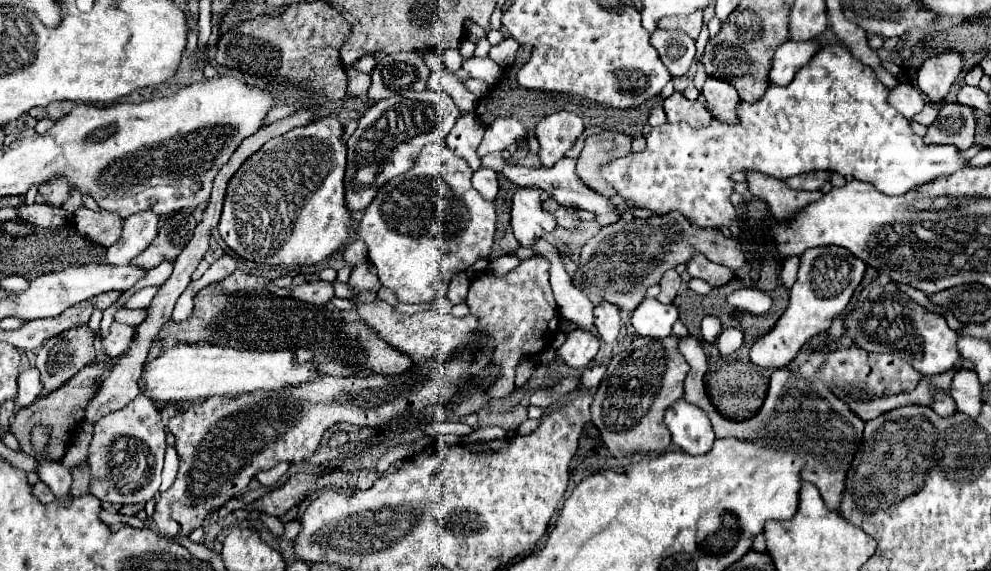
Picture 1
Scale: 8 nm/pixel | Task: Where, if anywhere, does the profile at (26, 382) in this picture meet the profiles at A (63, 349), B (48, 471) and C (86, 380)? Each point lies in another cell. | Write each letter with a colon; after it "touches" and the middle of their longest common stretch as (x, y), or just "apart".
A: touches (40, 379)
B: apart
C: touches (31, 402)

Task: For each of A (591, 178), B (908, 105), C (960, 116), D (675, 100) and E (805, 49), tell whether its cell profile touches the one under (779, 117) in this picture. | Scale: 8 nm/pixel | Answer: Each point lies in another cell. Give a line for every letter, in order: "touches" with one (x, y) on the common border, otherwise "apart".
A: touches (606, 163)
B: touches (894, 107)
C: touches (941, 143)
D: touches (689, 124)
E: touches (797, 70)

